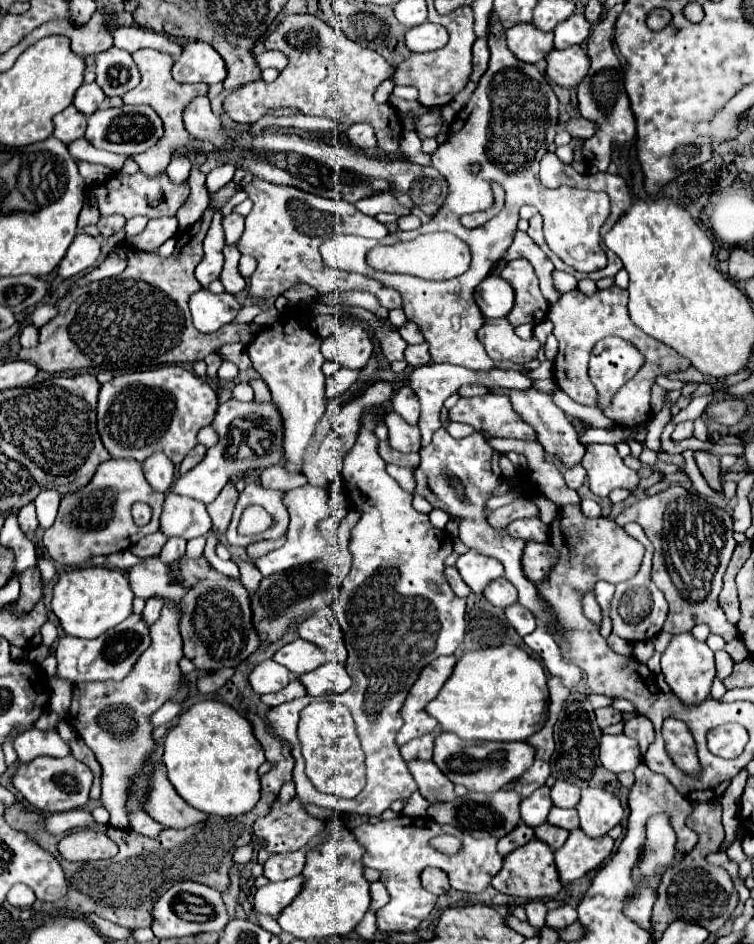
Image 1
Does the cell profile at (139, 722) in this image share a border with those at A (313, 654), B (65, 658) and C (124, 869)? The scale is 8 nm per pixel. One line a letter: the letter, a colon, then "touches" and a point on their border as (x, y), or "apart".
A: apart
B: touches (125, 676)
C: touches (117, 828)

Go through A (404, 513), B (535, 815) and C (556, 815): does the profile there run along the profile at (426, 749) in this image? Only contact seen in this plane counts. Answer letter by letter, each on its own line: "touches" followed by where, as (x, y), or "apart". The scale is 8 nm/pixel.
A: touches (401, 754)
B: apart
C: apart

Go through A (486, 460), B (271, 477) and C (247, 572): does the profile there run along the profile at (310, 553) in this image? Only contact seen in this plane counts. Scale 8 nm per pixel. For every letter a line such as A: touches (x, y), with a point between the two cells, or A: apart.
A: apart
B: touches (296, 487)
C: touches (257, 568)

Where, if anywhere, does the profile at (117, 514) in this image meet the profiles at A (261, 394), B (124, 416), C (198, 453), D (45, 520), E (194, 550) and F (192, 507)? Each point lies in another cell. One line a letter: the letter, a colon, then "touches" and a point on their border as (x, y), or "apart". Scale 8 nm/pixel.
A: apart
B: touches (128, 458)
C: apart
D: touches (55, 516)
E: apart
F: touches (161, 511)

